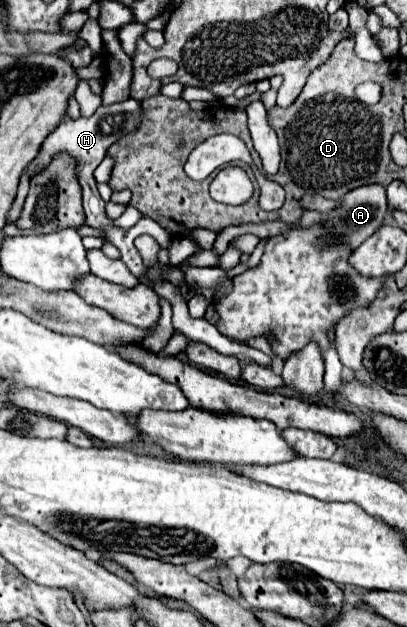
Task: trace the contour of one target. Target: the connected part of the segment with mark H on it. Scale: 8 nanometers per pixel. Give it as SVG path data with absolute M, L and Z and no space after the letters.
M124 100L124 102L118 102L118 104L110 104L110 106L100 106L90 118L78 118L78 120L70 120L66 118L66 122L62 122L44 142L42 142L42 148L40 148L40 154L26 166L26 174L28 178L36 176L36 172L42 172L42 168L46 168L50 164L50 160L60 154L60 152L66 152L70 154L74 160L76 160L76 176L78 176L78 182L82 186L82 206L84 206L84 214L86 214L86 226L90 228L98 228L102 230L106 236L104 240L114 244L116 248L120 248L122 252L122 262L132 266L132 264L142 264L142 258L138 258L138 252L134 248L134 238L140 236L140 234L149 234L154 236L156 241L160 243L163 248L168 247L170 242L170 236L166 234L164 228L160 228L158 224L154 224L154 220L148 220L148 218L140 218L136 225L128 230L118 230L112 220L106 218L106 212L104 212L104 200L100 198L98 190L96 190L96 180L94 180L94 170L96 166L106 158L108 154L108 148L118 142L124 134L132 132L136 122L138 122L138 116L142 116L142 110L140 110L140 104L138 100Z

